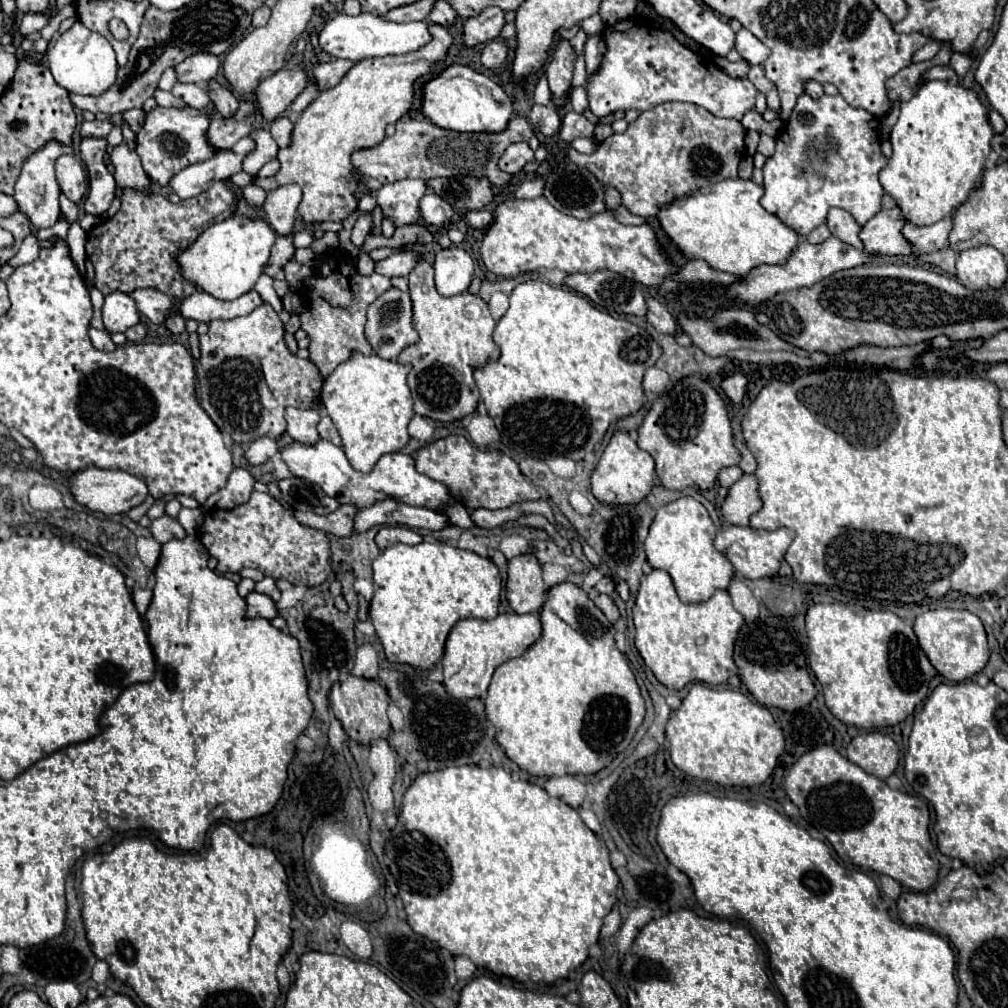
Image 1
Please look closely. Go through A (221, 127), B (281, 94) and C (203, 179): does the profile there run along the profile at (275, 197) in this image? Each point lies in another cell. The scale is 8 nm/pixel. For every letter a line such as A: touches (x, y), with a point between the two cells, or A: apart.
A: apart
B: apart
C: apart

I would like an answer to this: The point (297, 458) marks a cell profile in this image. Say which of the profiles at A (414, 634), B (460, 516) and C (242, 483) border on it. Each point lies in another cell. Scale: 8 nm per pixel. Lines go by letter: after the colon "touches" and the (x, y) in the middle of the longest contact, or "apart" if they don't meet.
A: apart
B: touches (449, 504)
C: apart

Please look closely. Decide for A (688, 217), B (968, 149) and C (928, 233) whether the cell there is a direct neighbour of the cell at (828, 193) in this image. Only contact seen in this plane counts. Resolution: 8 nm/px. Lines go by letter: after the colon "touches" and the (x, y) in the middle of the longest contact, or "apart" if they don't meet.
A: touches (776, 216)
B: touches (878, 173)
C: apart

